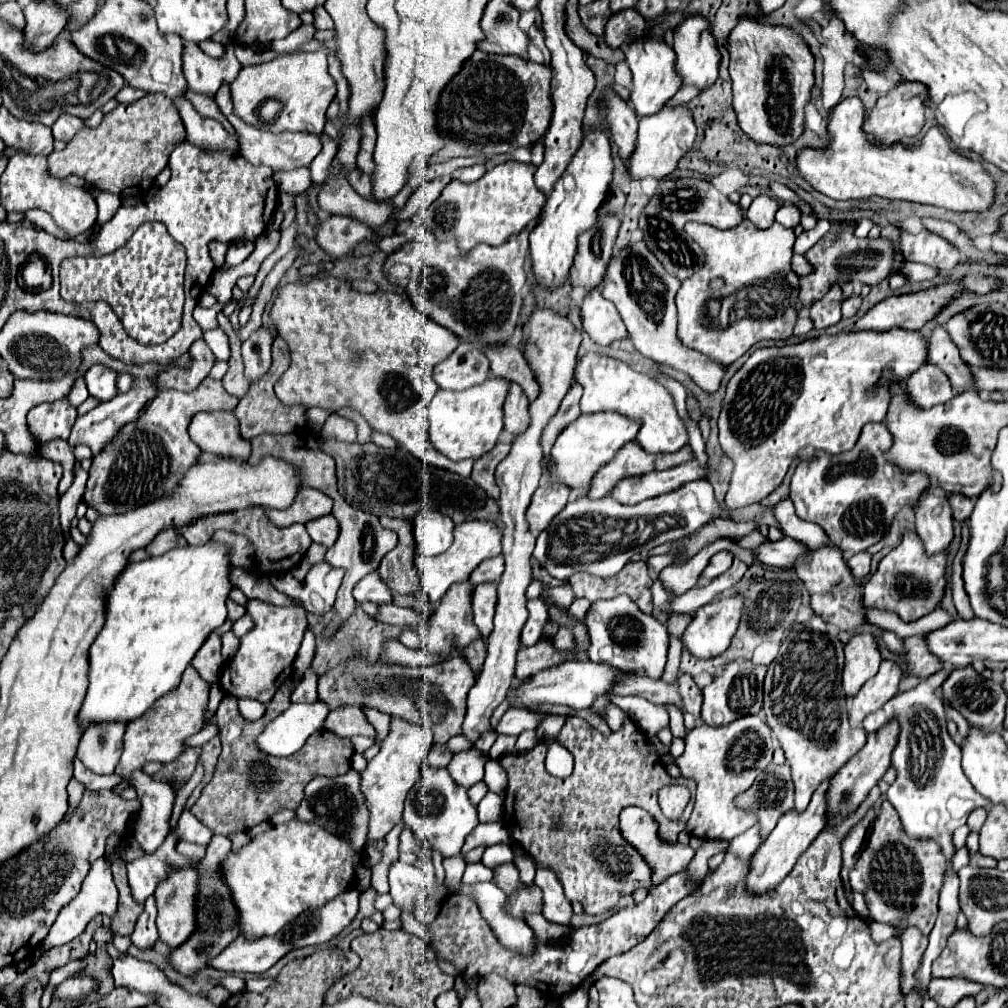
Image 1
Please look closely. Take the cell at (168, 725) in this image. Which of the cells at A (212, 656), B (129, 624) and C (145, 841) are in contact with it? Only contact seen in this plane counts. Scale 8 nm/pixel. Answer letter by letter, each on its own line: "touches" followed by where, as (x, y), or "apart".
A: touches (200, 675)
B: touches (161, 698)
C: touches (132, 774)

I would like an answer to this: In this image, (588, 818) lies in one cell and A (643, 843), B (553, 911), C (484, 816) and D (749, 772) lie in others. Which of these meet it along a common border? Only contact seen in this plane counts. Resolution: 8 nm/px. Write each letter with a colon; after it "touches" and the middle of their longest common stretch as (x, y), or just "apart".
A: touches (633, 844)
B: touches (557, 879)
C: touches (503, 807)
D: touches (693, 779)

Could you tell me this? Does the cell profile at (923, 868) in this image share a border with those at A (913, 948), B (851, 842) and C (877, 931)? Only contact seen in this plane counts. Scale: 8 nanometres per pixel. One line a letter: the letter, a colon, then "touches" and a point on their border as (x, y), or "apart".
A: touches (915, 927)
B: touches (862, 845)
C: touches (886, 924)

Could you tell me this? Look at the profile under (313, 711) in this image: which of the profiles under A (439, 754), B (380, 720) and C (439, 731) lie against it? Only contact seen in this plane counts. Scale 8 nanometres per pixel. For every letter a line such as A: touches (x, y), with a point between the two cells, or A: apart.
A: apart
B: apart
C: touches (325, 703)

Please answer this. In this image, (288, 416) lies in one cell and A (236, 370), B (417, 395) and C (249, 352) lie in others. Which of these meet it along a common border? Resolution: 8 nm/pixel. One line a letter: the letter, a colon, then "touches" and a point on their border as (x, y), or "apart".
A: touches (246, 391)
B: touches (281, 376)
C: touches (270, 364)

